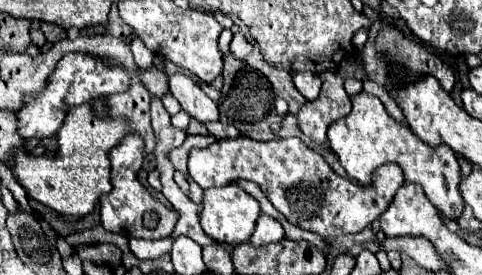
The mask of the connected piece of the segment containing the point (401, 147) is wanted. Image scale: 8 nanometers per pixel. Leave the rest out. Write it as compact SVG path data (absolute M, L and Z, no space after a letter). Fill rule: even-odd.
M366 92L352 96L352 112L330 126L328 140L330 140L332 152L338 156L348 176L358 180L362 186L372 184L372 172L378 166L394 162L402 168L404 182L420 184L428 200L438 208L442 216L454 222L462 216L462 210L464 210L464 198L460 194L462 174L460 174L460 166L454 152L444 144L438 148L432 148L420 142L420 138L416 138L408 126L398 124L392 116L388 116L388 112L384 110L382 102L376 96L370 96Z

